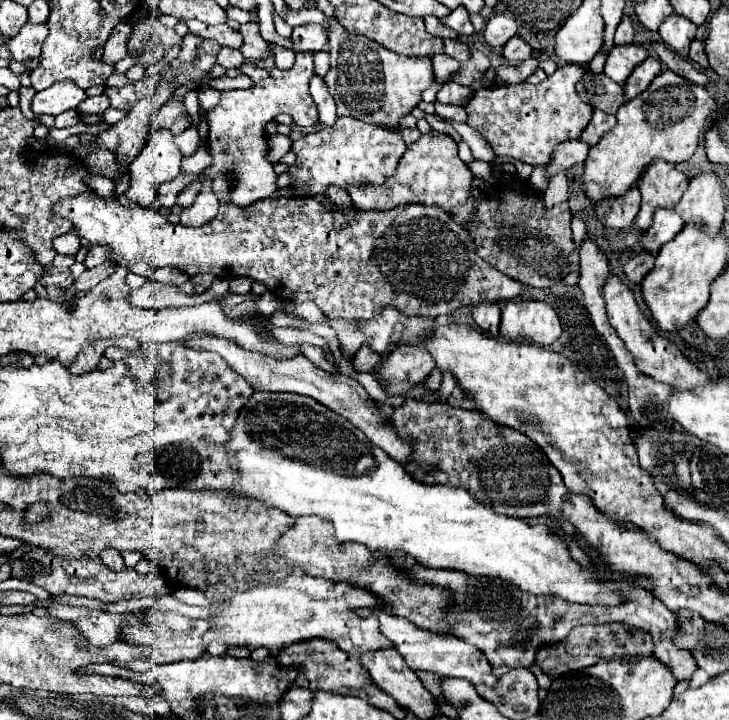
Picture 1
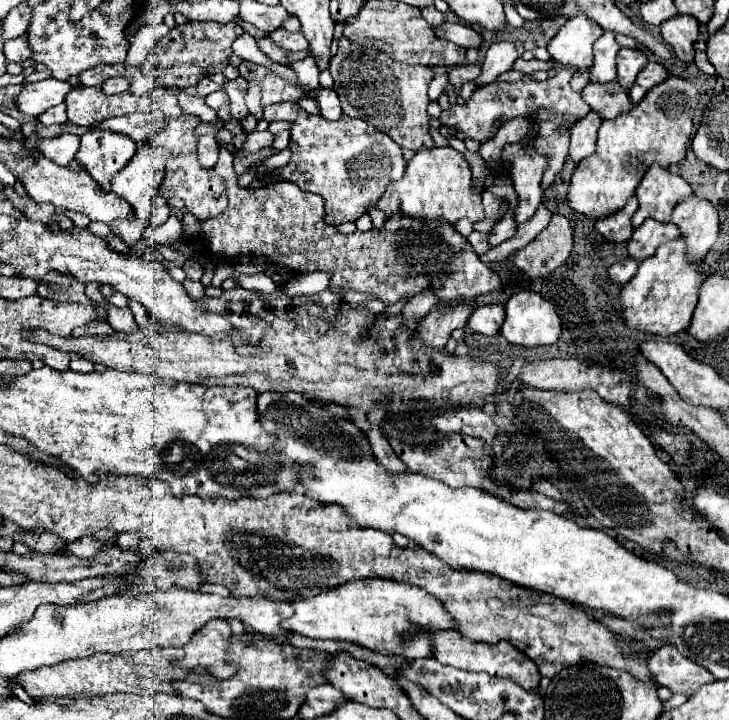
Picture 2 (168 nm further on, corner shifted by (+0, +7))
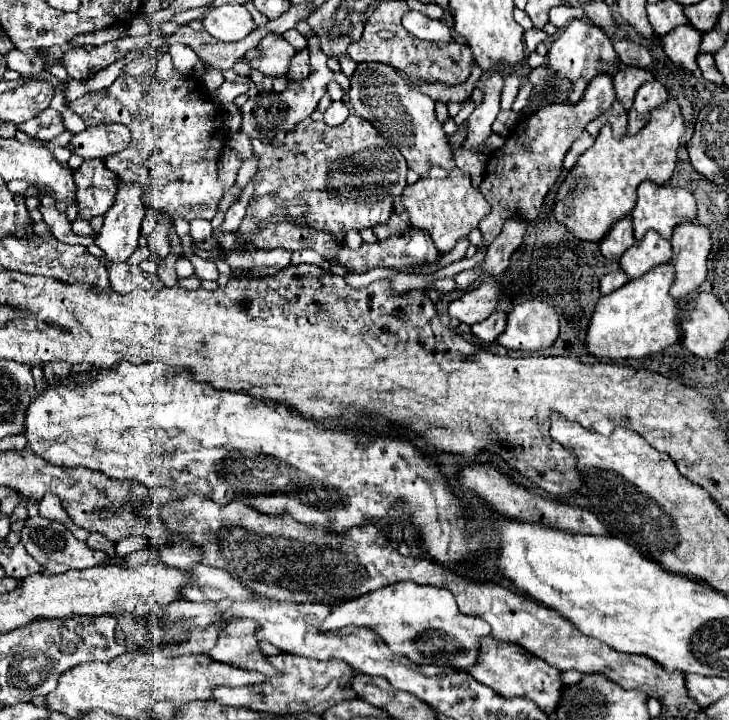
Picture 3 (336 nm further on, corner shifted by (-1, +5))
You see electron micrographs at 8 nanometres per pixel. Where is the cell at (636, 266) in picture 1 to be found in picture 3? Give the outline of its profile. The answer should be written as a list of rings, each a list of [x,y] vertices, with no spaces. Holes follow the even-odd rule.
[[[622,269],[620,271],[614,271],[614,273],[608,273],[608,275],[604,275],[600,279],[600,291],[602,291],[602,295],[608,295],[608,293],[616,291],[618,287],[626,285],[628,281],[630,281],[630,277]]]

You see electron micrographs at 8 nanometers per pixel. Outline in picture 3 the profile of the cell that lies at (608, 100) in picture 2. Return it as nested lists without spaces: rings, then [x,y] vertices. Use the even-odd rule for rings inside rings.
[[[614,101],[612,107],[606,109],[602,115],[598,115],[596,119],[592,119],[586,129],[588,129],[590,135],[596,137],[598,131],[600,131],[604,125],[612,125],[614,135],[620,137],[620,135],[624,135],[624,131],[626,131],[626,123],[628,123],[628,119],[626,119],[626,109],[624,109],[624,105],[622,105],[620,101]]]

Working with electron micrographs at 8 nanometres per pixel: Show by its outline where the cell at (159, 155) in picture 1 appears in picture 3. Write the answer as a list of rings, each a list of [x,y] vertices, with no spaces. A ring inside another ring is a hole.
[[[120,183],[118,193],[114,197],[114,205],[110,207],[110,211],[104,215],[104,225],[102,231],[96,237],[96,245],[104,251],[104,259],[102,263],[120,263],[126,261],[138,247],[138,237],[140,237],[140,225],[146,217],[146,205],[142,201],[144,197],[144,187],[140,187],[140,183]]]

